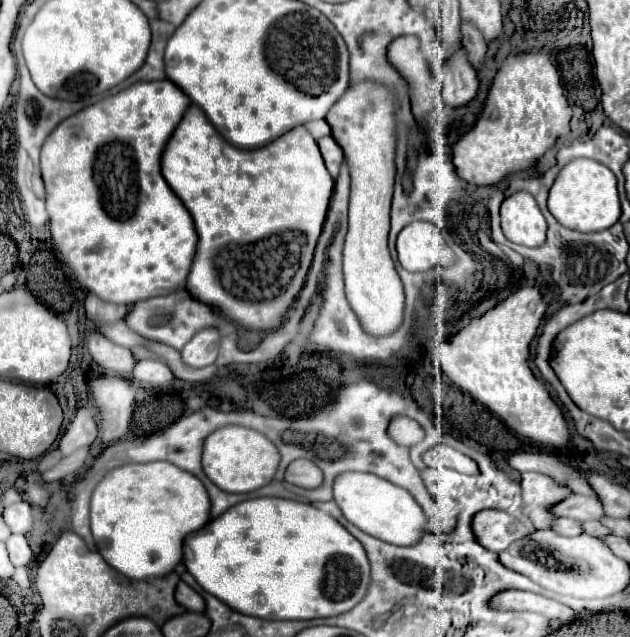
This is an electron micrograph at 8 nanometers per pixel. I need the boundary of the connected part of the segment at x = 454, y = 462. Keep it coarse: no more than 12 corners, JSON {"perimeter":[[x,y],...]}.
{"perimeter":[[436,444],[424,454],[432,468],[478,474],[478,464],[458,450]]}

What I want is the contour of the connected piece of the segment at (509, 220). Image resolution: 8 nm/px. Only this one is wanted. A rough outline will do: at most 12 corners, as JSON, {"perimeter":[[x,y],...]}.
{"perimeter":[[530,194],[500,208],[504,236],[528,248],[546,244],[548,222]]}

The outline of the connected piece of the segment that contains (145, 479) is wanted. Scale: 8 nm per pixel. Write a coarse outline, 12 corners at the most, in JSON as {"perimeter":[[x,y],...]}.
{"perimeter":[[170,462],[124,464],[94,488],[102,558],[164,578],[210,496]]}

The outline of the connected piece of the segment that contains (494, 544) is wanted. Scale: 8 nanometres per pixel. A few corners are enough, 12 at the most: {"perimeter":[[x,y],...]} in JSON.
{"perimeter":[[500,510],[478,512],[476,540],[502,552],[526,528]]}

